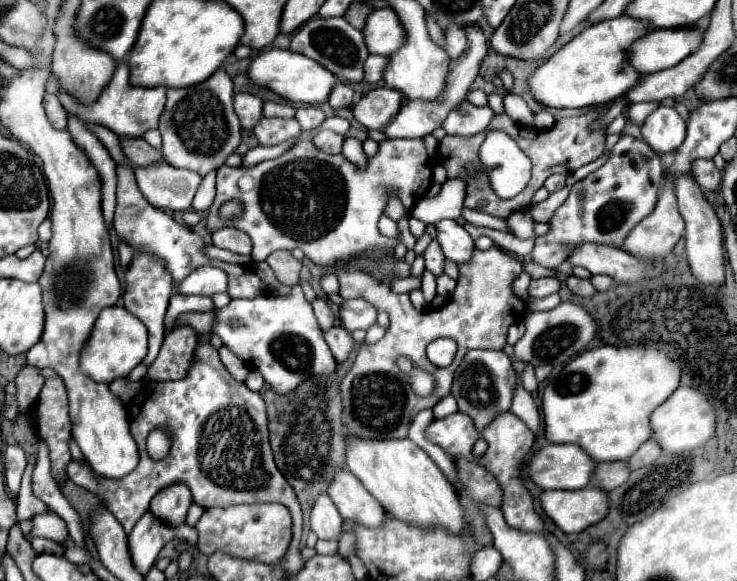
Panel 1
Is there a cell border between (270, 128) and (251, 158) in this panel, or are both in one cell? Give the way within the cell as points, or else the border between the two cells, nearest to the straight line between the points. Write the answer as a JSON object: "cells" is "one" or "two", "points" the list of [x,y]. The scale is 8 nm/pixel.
{"cells":"two","points":[[260,145],[276,146],[281,145],[282,143],[285,143],[289,140],[295,138],[297,139]]}

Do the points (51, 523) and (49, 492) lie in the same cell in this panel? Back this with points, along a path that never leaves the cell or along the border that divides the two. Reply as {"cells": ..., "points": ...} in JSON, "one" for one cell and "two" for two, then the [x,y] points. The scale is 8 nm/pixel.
{"cells":"two","points":[[47,508],[50,508],[52,509],[52,511],[55,511],[66,522],[69,531],[69,538]]}

